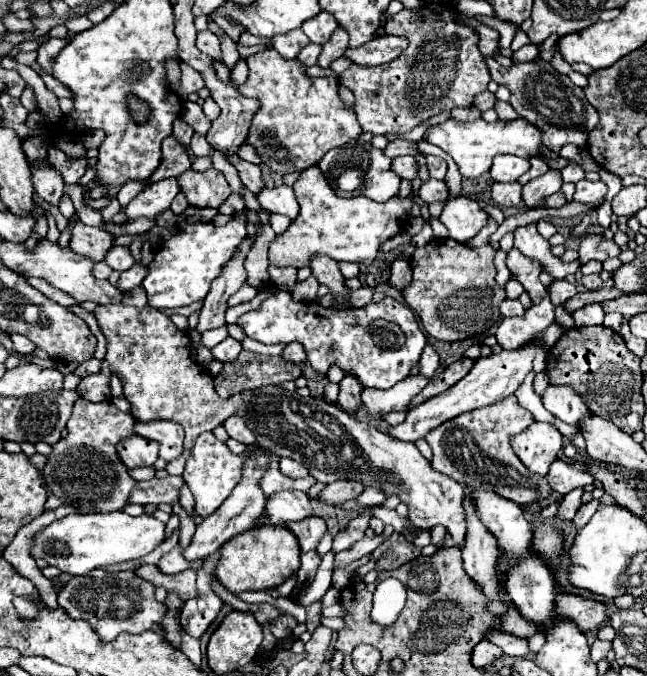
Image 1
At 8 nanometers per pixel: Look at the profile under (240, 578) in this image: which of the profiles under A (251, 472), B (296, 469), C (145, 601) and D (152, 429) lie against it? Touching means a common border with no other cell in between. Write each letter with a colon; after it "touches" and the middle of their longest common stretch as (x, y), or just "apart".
A: touches (234, 536)
B: apart
C: apart
D: apart

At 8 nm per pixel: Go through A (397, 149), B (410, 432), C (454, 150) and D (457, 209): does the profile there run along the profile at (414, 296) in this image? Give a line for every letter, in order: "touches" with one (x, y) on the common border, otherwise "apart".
A: apart
B: apart
C: apart
D: touches (457, 241)

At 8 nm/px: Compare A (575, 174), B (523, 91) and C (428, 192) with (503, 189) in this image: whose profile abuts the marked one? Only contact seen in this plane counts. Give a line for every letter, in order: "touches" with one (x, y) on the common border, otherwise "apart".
A: apart
B: apart
C: apart

